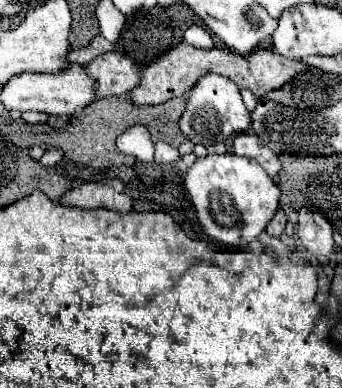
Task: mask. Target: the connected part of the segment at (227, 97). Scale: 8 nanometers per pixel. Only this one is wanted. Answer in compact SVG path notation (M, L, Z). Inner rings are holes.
M209 73L205 77L201 77L201 81L189 91L189 103L187 103L187 109L185 109L179 125L181 125L181 131L193 143L211 147L213 143L227 141L231 135L247 131L251 127L251 115L243 105L239 87L221 75Z

